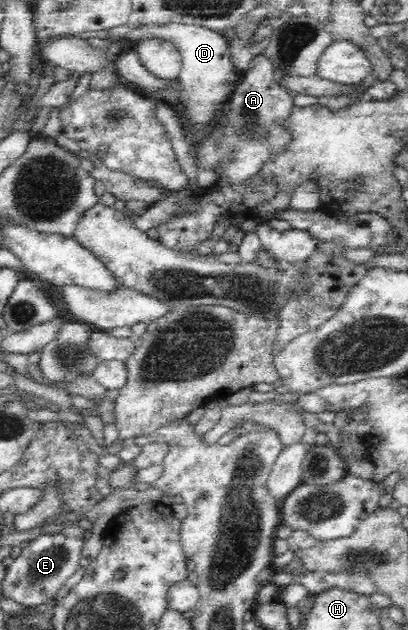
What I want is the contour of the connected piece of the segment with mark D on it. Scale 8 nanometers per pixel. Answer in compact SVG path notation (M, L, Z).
M171 20L169 23L157 23L156 21L133 21L133 23L123 23L129 24L129 29L121 35L118 39L120 43L123 43L125 49L135 50L137 46L140 46L145 42L167 42L175 49L182 61L182 71L181 80L184 81L186 91L180 103L184 103L186 107L186 113L188 113L188 119L194 121L196 125L201 125L205 123L209 117L213 117L217 113L217 107L219 103L226 98L229 98L232 89L234 88L231 84L225 84L225 79L227 77L235 77L236 74L240 72L237 71L233 65L231 65L229 46L227 39L223 38L219 32L211 30L211 28L197 26L197 24L179 23L177 20Z

